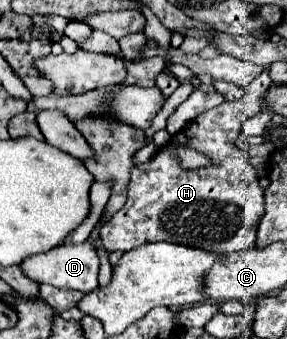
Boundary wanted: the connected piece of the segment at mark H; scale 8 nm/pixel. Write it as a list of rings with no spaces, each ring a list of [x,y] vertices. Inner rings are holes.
[[[265,68],[249,84],[241,100],[223,102],[203,112],[175,136],[177,142],[195,148],[197,152],[207,152],[207,156],[215,160],[211,168],[195,172],[179,168],[173,148],[159,150],[151,162],[135,166],[131,170],[129,198],[125,206],[113,214],[101,230],[103,246],[109,252],[129,252],[143,244],[165,240],[217,254],[255,248],[257,226],[265,212],[265,198],[257,172],[247,162],[249,156],[235,146],[235,140],[241,136],[243,122],[259,112],[259,100],[271,84],[269,68]]]

